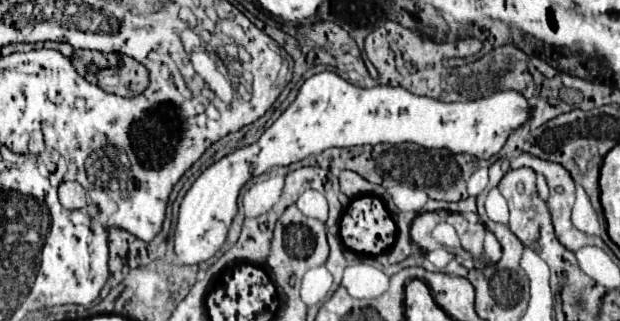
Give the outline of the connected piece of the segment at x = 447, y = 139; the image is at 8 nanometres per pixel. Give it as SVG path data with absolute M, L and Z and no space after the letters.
M319 72L313 74L303 82L299 88L297 98L289 104L289 108L263 132L263 136L245 148L239 148L215 164L211 164L207 170L201 172L201 176L193 182L189 192L185 194L181 206L179 206L179 216L177 216L177 228L175 228L175 256L177 264L199 264L209 260L225 242L227 230L233 222L233 216L237 214L237 196L239 190L243 188L245 182L249 182L251 176L261 176L263 172L275 168L275 166L289 166L295 164L311 154L319 154L327 148L347 148L347 146L361 146L361 144L379 144L379 142L389 142L389 144L401 144L401 142L413 142L423 148L447 148L453 154L469 154L481 160L487 160L495 156L507 138L523 126L531 118L533 108L529 106L527 98L515 90L503 90L495 92L487 98L479 98L473 102L451 102L445 104L441 100L433 100L427 96L415 96L407 92L405 88L393 88L393 86L375 86L375 88L359 88L349 84L347 80L339 78L335 72Z

